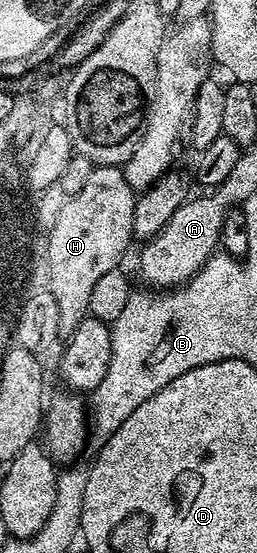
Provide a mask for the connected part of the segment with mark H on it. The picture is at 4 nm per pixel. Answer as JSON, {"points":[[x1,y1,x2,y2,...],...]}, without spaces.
{"points":[[122,166,101,167,93,169,89,181,85,181,85,186,81,188,81,193,72,195,61,205,61,213,57,213,57,221,46,232,47,243,45,249,49,253,52,262,52,286,55,294,53,301,57,301,57,317,59,318,59,334,66,337,72,335,81,325,83,319,88,318,89,293,97,285,97,280,104,273,116,270,119,263,127,255,127,250,133,244,133,209,137,195,127,186,123,176]]}

